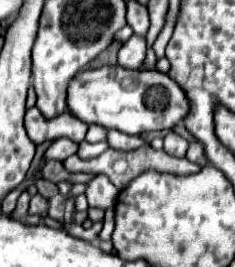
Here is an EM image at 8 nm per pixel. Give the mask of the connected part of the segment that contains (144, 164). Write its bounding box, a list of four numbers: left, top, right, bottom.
[64,146,200,190]

